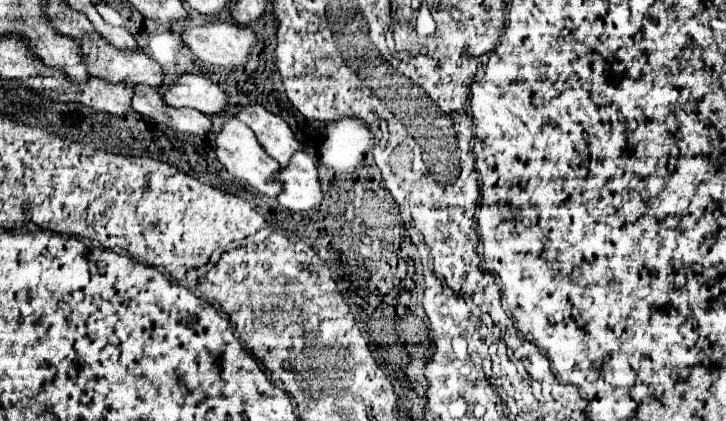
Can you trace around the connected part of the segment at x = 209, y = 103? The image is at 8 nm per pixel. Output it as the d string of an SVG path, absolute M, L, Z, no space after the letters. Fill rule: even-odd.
M182 74L164 92L164 102L168 106L196 108L204 114L218 114L228 104L226 94L218 84L210 82L202 74Z

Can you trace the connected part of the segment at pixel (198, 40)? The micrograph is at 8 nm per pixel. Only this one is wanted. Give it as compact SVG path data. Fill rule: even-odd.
M214 22L186 28L180 34L182 42L202 60L216 66L236 68L246 62L250 48L256 42L248 26Z

